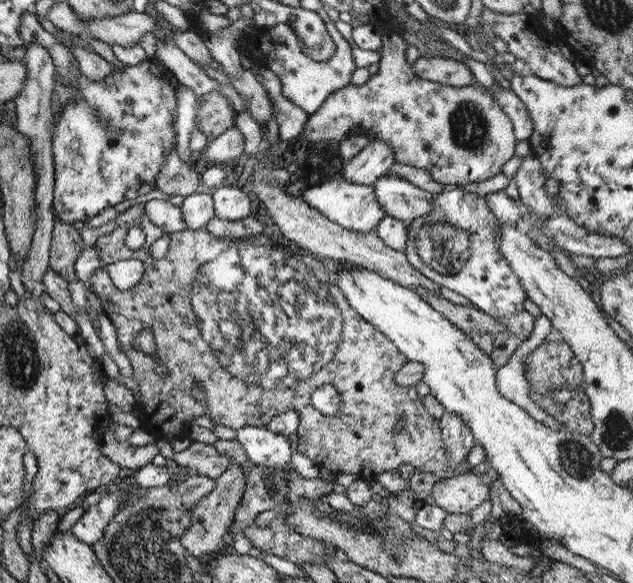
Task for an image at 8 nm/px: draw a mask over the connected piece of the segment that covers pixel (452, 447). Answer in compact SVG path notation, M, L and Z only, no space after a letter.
M444 411L438 419L441 442L448 452L448 463L454 469L465 464L465 458L474 445L470 428L460 419L459 415Z

